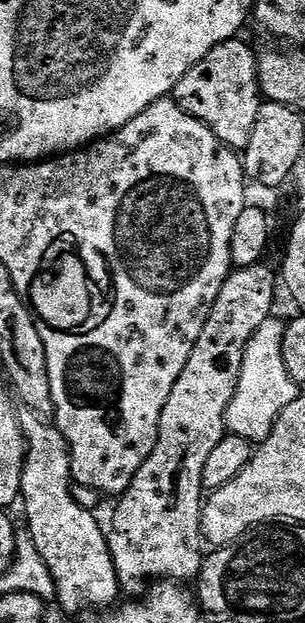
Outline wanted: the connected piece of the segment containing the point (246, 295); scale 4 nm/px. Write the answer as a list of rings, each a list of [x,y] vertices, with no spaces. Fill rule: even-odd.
[[[262,262],[252,264],[250,268],[230,271],[223,282],[223,290],[219,290],[219,298],[215,298],[215,306],[211,306],[211,314],[203,326],[203,334],[199,334],[199,342],[195,342],[195,350],[191,350],[191,358],[187,358],[187,366],[183,366],[183,374],[179,374],[179,382],[175,382],[175,390],[171,390],[167,406],[163,406],[155,450],[151,450],[147,462],[139,466],[131,486],[116,501],[118,504],[113,512],[113,529],[110,527],[107,532],[109,553],[117,571],[118,585],[133,595],[130,597],[140,597],[150,582],[193,582],[201,575],[203,466],[207,466],[211,450],[215,450],[215,446],[219,446],[219,442],[223,442],[227,435],[225,415],[239,386],[239,374],[243,370],[243,350],[247,350],[247,342],[251,342],[255,330],[259,330],[259,326],[263,326],[263,322],[274,315],[273,272],[267,265],[268,263]]]

